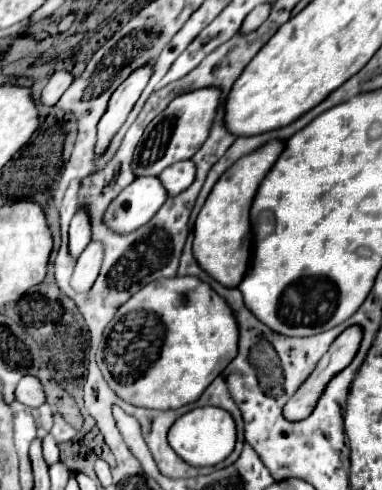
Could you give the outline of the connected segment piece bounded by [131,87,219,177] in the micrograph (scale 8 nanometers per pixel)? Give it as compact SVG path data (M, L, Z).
M213 87L197 89L197 91L185 93L177 99L173 99L169 103L169 107L147 125L147 129L135 149L133 163L131 163L135 177L145 177L145 175L157 177L165 167L191 159L199 151L203 141L207 139L209 127L217 113L217 107L219 107L219 89L213 89Z

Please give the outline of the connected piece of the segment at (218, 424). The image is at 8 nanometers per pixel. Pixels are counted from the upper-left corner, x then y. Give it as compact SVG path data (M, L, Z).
M197 407L173 423L169 429L169 445L185 463L193 467L217 465L227 459L235 447L235 421L219 407Z

